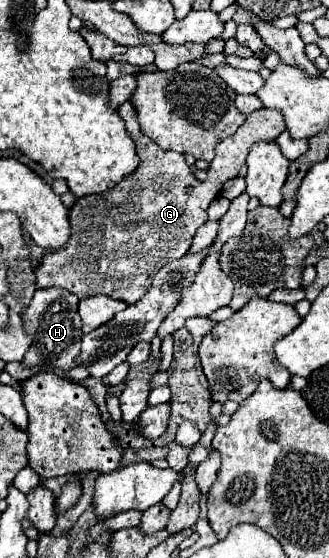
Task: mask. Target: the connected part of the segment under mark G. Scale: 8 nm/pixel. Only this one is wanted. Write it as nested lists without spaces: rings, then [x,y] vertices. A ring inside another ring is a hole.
[[[131,101],[119,107],[119,115],[137,143],[141,163],[117,187],[101,195],[77,199],[69,211],[73,229],[69,245],[65,249],[47,251],[43,263],[35,269],[39,289],[63,287],[79,299],[109,295],[127,305],[137,303],[151,287],[153,275],[165,263],[179,259],[189,251],[197,229],[207,221],[207,207],[221,193],[223,183],[239,175],[239,169],[249,155],[249,147],[259,141],[275,141],[277,135],[285,131],[281,111],[267,107],[253,111],[231,137],[216,146],[207,179],[199,181],[185,163],[185,155],[163,151],[143,135]]]

